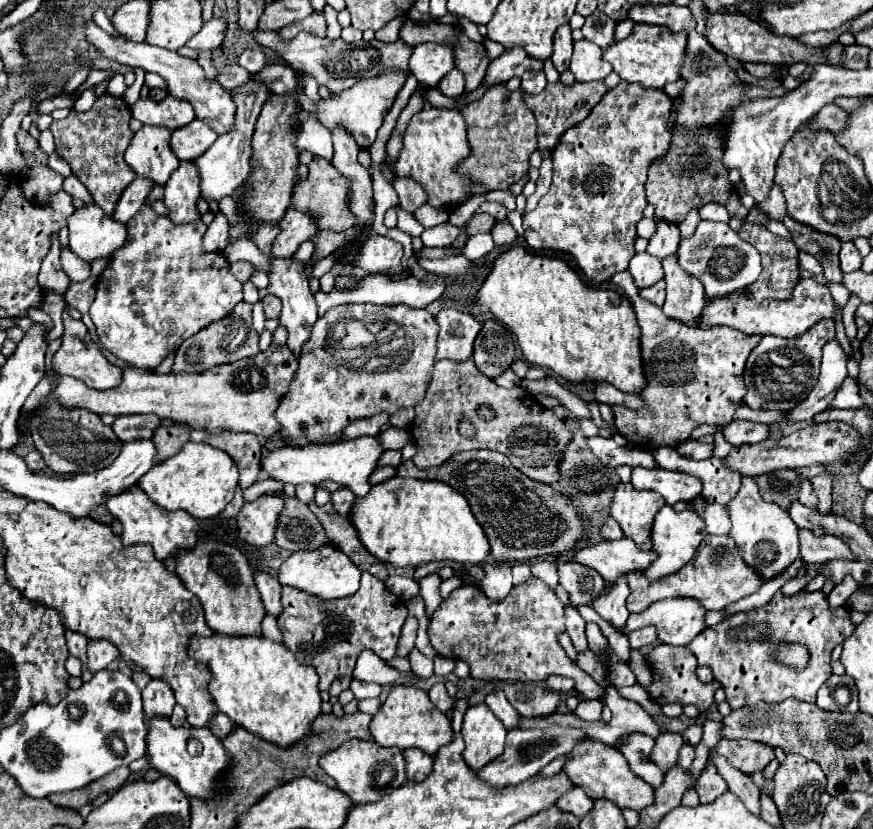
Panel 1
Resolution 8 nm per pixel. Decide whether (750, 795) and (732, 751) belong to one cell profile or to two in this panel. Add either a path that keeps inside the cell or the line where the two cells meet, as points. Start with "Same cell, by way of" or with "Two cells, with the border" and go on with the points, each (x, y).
Two cells, with the border (712, 754), (723, 756), (725, 758), (725, 761), (728, 761), (734, 768), (741, 770), (742, 772), (744, 772), (744, 774), (750, 775)

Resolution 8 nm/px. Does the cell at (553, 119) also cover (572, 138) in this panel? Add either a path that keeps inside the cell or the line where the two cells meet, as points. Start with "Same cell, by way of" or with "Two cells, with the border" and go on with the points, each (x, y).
Two cells, with the border (553, 173), (553, 162), (551, 159), (553, 147), (556, 147), (562, 134), (568, 128), (572, 128), (572, 126), (587, 118), (595, 105)

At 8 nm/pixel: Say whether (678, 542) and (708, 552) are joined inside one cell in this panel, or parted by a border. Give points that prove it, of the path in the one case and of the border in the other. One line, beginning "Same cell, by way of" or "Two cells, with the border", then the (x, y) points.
Two cells, with the border (663, 579), (676, 575), (676, 572), (679, 572), (686, 566), (695, 556), (700, 542), (703, 542), (704, 538), (708, 535)

